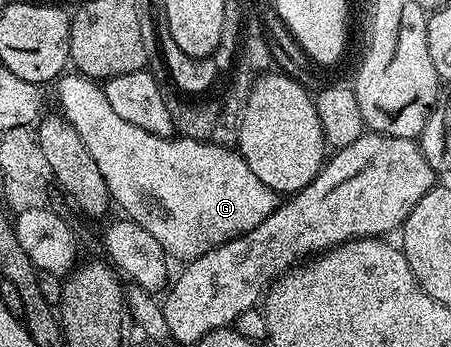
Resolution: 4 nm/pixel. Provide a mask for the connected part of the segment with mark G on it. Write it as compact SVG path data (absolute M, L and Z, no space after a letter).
M71 70L54 81L55 96L59 99L58 111L81 134L81 142L85 142L85 150L97 162L97 170L101 170L101 178L105 178L105 186L109 186L109 194L116 205L124 208L124 213L139 212L147 203L156 204L168 220L146 221L147 228L161 242L168 257L175 256L182 262L195 260L205 254L214 245L224 244L244 232L253 230L273 214L273 210L281 203L280 193L275 192L253 170L249 170L249 162L239 155L234 147L223 147L212 142L191 140L188 136L158 136L141 130L141 126L133 126L133 122L125 122L125 118L117 118L113 114L113 106L105 98L102 87L88 76L81 76Z

